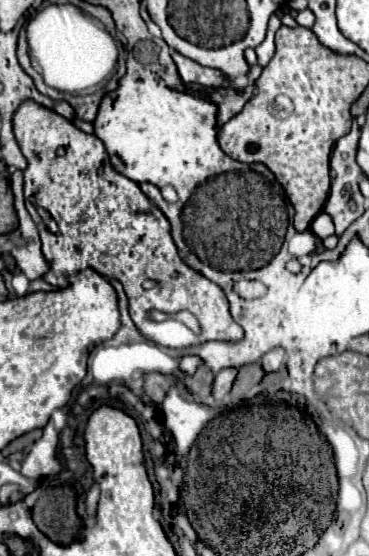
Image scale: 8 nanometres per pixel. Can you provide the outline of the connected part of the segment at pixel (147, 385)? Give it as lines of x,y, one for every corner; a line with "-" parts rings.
148,372
144,376
144,392
152,398
152,402
160,404
168,392
168,388
176,384
176,378
170,374
160,374
160,372

